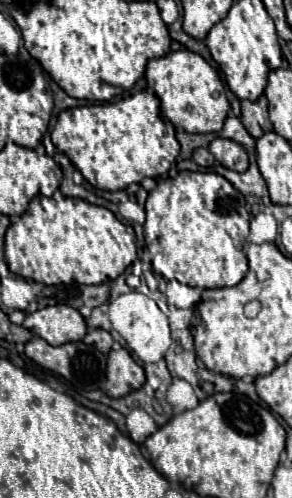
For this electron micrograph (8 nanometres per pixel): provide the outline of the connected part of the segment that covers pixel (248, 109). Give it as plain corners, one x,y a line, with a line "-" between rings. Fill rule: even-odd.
259,96
257,100
243,100
241,102
241,120
247,128
247,132
253,138
259,138
263,132
271,130
269,114
267,114
267,100
265,96

